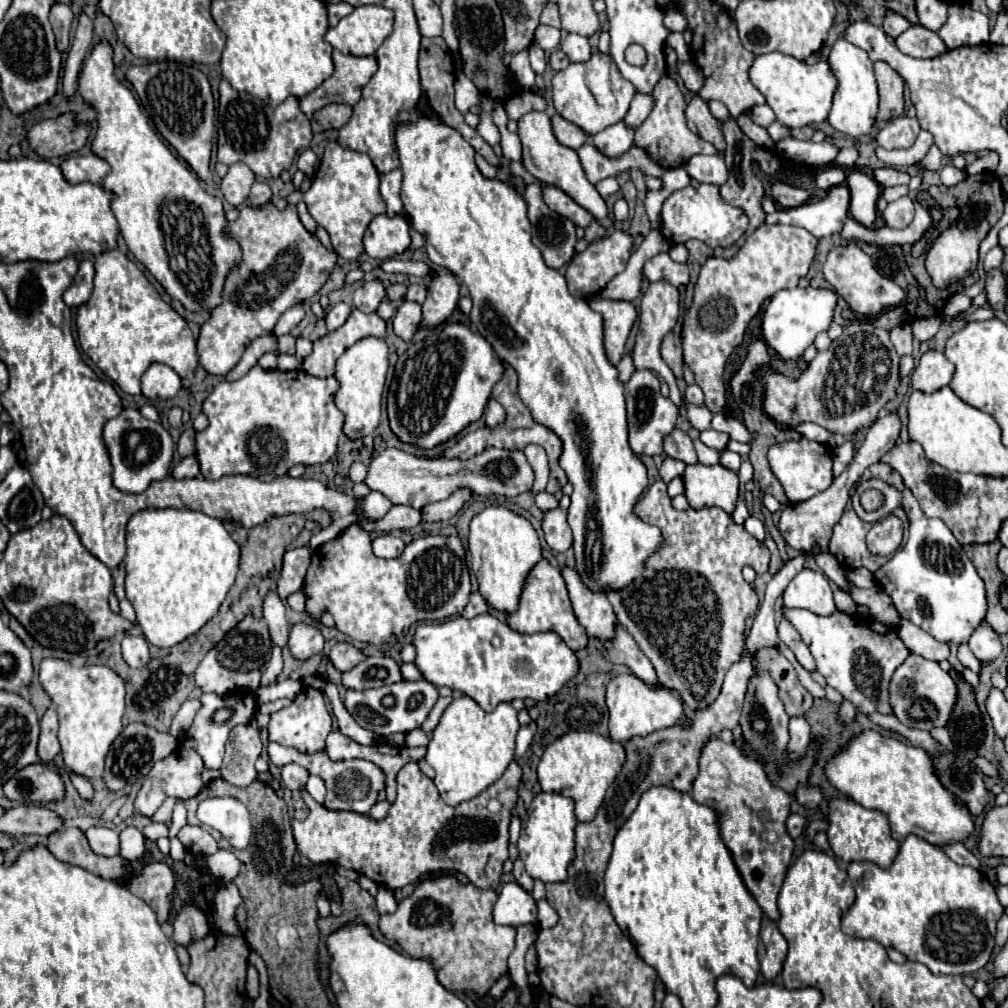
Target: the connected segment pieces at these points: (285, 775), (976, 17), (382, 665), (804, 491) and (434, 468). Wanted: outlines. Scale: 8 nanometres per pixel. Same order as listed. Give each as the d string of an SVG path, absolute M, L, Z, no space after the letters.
M285 765L281 769L281 781L291 791L299 791L307 783L307 777L309 773L305 773L305 769L301 769L299 765Z
M951 3L949 19L939 31L939 37L947 49L989 43L989 19L985 13L975 11L969 5Z
M385 655L365 657L359 665L355 665L351 671L343 673L343 687L345 689L375 689L383 685L391 685L401 681L399 665Z
M801 437L799 441L783 441L777 443L769 449L769 465L779 483L783 485L785 495L797 497L795 501L807 501L809 497L825 491L833 483L833 473L831 473L831 449L827 445L821 445L817 441L811 441L807 437Z
M487 447L483 453L461 461L461 459L417 459L401 449L385 449L371 459L369 473L365 479L371 491L383 493L395 505L407 505L413 509L423 509L429 503L447 499L457 489L471 489L473 495L503 495L515 497L529 491L533 485L533 469L525 459L523 451L507 451Z

